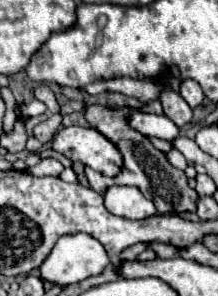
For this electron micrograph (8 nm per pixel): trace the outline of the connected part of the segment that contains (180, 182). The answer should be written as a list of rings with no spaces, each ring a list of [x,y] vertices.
[[[149,101],[145,103],[141,109],[133,109],[133,107],[105,107],[105,105],[87,105],[85,109],[85,119],[91,127],[95,127],[99,133],[103,133],[111,143],[117,145],[117,149],[123,155],[123,167],[115,177],[105,177],[97,171],[93,171],[91,167],[85,167],[85,177],[91,185],[91,189],[95,189],[97,193],[105,193],[109,187],[113,185],[133,185],[137,187],[147,199],[151,199],[157,207],[157,211],[161,211],[161,215],[165,213],[185,213],[185,211],[195,211],[197,207],[197,193],[195,189],[191,189],[187,185],[187,177],[181,169],[175,169],[163,151],[159,151],[151,139],[143,133],[139,133],[137,129],[133,129],[129,125],[129,117],[133,113],[154,113],[163,114],[163,108],[159,101]]]

